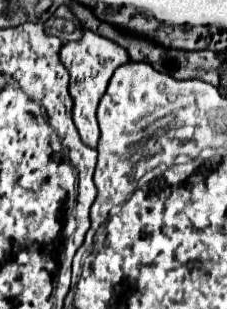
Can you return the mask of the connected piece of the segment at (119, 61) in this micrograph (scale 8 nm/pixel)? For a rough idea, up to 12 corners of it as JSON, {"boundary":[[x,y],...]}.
{"boundary":[[89,29],[63,43],[73,121],[97,147],[95,111],[113,71],[129,63],[123,47]]}

